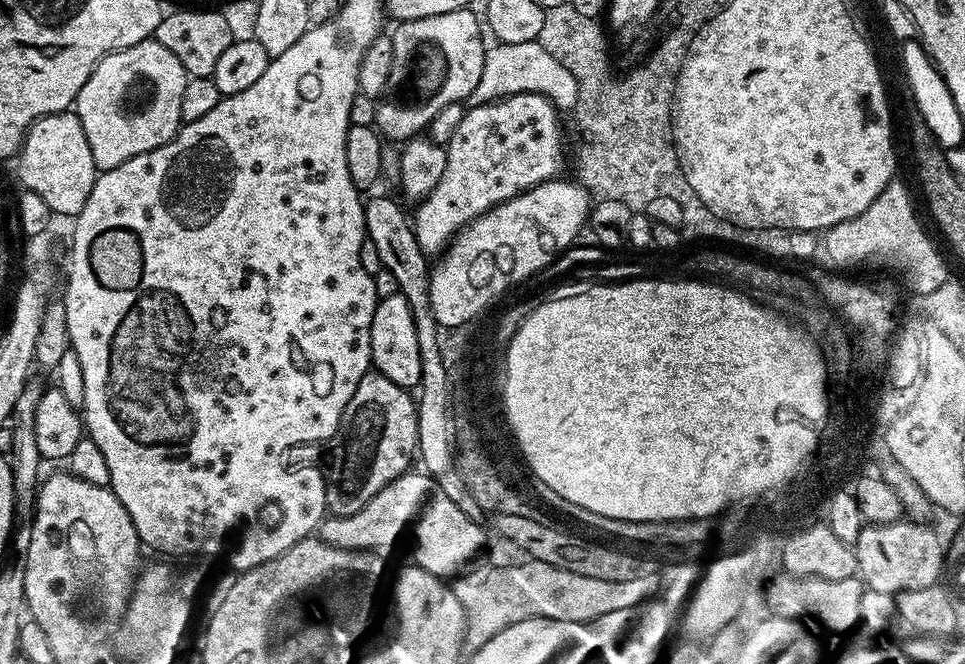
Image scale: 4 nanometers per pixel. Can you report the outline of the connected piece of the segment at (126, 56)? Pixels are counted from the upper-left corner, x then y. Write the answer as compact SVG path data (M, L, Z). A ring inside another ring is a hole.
M155 38L143 40L129 48L112 52L96 63L96 69L90 74L86 86L82 86L82 90L78 90L74 101L74 111L82 122L82 130L86 130L86 142L90 142L90 154L94 154L94 162L100 172L110 170L114 166L122 166L122 162L126 162L138 154L146 154L174 139L182 127L180 119L182 94L186 90L189 79L182 62L178 62L178 58L174 58L174 54L170 54L170 50L166 50L166 46L162 46ZM136 86L140 86L140 90L144 90L144 100L146 100L146 102L142 102L142 104L146 104L146 108L142 110L144 116L134 116L134 108L128 106L128 98L136 98L136 94L134 94Z

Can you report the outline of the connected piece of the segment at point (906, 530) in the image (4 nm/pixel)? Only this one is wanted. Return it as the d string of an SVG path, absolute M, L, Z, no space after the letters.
M907 518L895 520L892 524L868 524L858 534L855 542L858 575L868 588L879 592L905 592L922 590L937 583L940 571L946 568L946 548L940 544L935 527L927 524L913 524Z

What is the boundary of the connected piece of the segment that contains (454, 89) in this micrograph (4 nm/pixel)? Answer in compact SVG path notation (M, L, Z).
M471 7L454 10L450 14L438 14L430 18L417 20L402 20L395 25L396 29L390 32L392 41L392 65L388 85L384 87L383 96L379 97L376 105L375 127L381 137L397 142L411 140L413 136L423 133L428 123L442 110L442 106L450 106L467 101L478 86L482 77L482 68L486 43L480 37L481 21L476 21Z

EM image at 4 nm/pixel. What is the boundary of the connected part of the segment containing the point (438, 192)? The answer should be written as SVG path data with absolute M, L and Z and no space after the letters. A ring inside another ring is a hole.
M515 93L491 102L480 102L472 107L476 108L469 107L465 111L458 130L454 130L454 138L446 145L446 170L442 173L438 186L434 186L427 198L415 205L414 227L418 246L429 258L439 257L452 243L457 232L484 212L563 173L560 172L564 168L564 140L560 137L560 116L547 97L538 93Z

